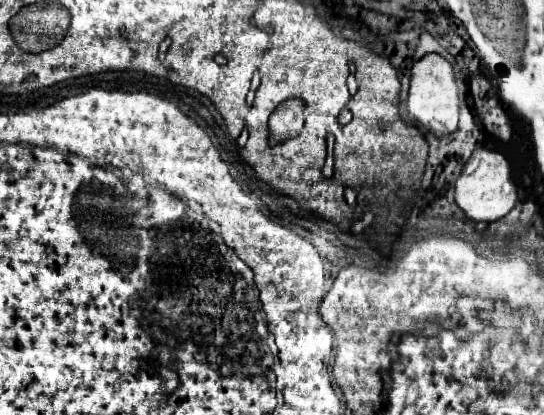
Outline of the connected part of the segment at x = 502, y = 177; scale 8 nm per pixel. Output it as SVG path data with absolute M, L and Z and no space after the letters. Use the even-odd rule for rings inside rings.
M478 148L466 162L456 182L456 202L464 214L476 222L494 222L506 216L518 200L518 190L512 180L512 168L504 154L488 148Z

